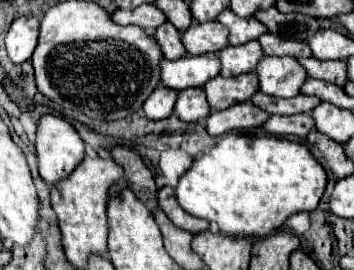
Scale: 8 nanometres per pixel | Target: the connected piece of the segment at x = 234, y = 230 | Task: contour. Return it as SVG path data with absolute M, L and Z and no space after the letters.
M229 133L223 137L211 151L193 161L191 169L179 179L175 193L179 205L207 221L215 221L225 235L251 235L265 237L279 229L289 215L307 211L311 213L325 191L327 173L323 165L311 155L311 151L297 141L289 141L283 137L245 137L237 133Z

